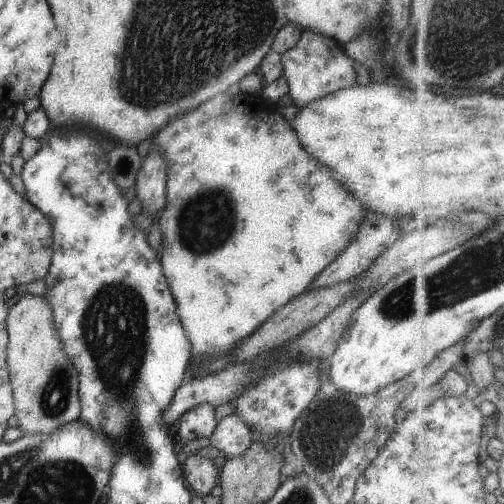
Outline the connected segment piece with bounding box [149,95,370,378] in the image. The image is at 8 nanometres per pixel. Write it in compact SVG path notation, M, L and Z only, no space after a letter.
M259 95L210 98L207 102L197 106L195 110L182 116L181 120L177 119L167 126L161 126L155 134L157 135L153 138L149 148L158 148L163 160L167 163L165 166L165 176L167 176L166 201L164 208L154 219L158 225L161 240L163 240L161 242L163 244L161 266L163 266L163 274L167 278L167 284L173 292L177 320L181 322L181 326L187 334L189 348L191 348L188 364L193 364L193 368L197 368L197 370L191 370L191 372L195 372L195 378L197 378L211 374L211 372L217 372L217 370L223 370L225 366L231 365L233 348L243 338L253 334L257 327L261 326L275 310L305 291L307 286L311 284L311 280L344 248L347 248L347 245L355 238L355 233L363 216L367 216L367 212L370 211L355 196L351 196L337 180L331 178L329 168L319 164L315 158L311 158L299 146L295 132L291 130L289 120L285 120L271 105L264 103L263 98Z

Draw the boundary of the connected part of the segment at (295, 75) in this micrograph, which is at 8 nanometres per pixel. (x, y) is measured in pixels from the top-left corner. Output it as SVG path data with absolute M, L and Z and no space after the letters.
M302 30L295 46L285 50L279 58L281 58L281 68L283 68L282 76L288 86L287 94L299 109L313 100L319 100L336 90L356 84L353 60L349 56L345 58L336 40L315 34L311 30Z

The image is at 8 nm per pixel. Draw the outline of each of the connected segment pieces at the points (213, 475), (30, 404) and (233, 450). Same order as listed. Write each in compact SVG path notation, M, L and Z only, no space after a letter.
M196 451L187 452L182 474L193 495L201 498L209 495L211 488L217 484L219 471L211 459L196 455Z
M28 293L6 313L6 364L14 415L23 435L50 434L80 415L77 373L63 352L51 318L45 298Z
M237 414L224 416L216 422L213 432L208 436L211 446L223 452L226 459L241 456L251 442L250 430Z

